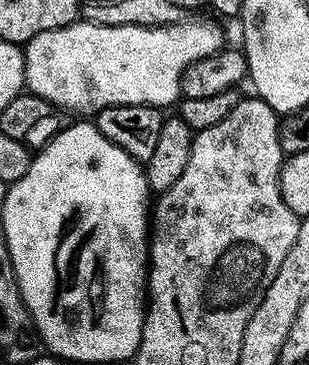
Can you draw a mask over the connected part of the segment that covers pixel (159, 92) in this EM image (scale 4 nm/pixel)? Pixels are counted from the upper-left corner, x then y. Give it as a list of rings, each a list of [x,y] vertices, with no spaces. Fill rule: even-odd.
[[[77,21],[66,25],[62,29],[50,29],[46,33],[38,33],[38,37],[31,39],[23,48],[25,61],[24,82],[27,90],[33,95],[50,101],[55,107],[61,108],[68,113],[71,113],[71,111],[89,111],[89,113],[95,113],[101,111],[104,107],[113,107],[114,105],[146,105],[147,107],[167,108],[167,103],[173,102],[175,104],[181,98],[180,79],[184,76],[185,69],[190,65],[194,65],[194,61],[198,61],[202,57],[210,57],[215,51],[221,50],[226,43],[224,31],[218,24],[188,22],[181,21],[174,25],[166,25],[165,27],[135,27],[134,25],[99,27],[87,21]]]

